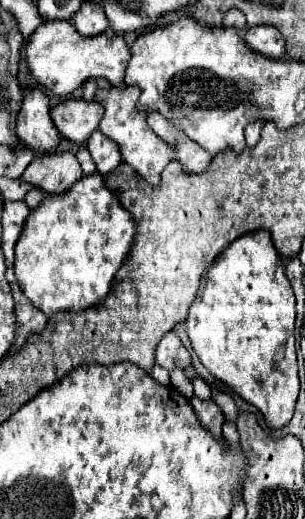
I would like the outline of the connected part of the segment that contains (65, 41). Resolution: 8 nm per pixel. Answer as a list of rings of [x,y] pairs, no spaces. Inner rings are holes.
[[[46,21],[30,35],[26,43],[26,63],[32,79],[40,87],[60,97],[72,95],[84,81],[92,77],[106,77],[114,87],[124,87],[124,71],[128,61],[130,49],[118,33],[108,29],[100,35],[84,37],[70,21]]]

